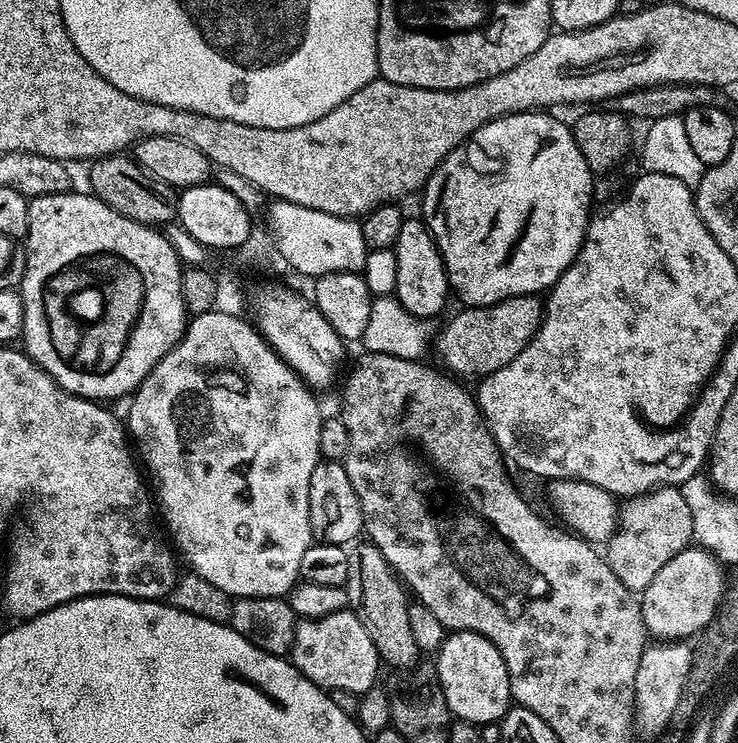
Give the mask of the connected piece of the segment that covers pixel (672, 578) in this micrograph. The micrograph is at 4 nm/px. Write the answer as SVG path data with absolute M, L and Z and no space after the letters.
M683 552L668 560L667 563L655 572L651 581L641 591L638 603L642 623L645 631L649 635L656 635L657 639L674 642L685 639L684 636L690 636L696 633L711 620L720 600L720 594L722 592L720 569L722 568L718 560L707 552L697 552L698 554L690 553Z

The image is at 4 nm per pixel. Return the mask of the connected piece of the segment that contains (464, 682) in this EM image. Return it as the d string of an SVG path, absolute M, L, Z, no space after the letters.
M452 630L445 635L435 653L434 675L440 679L440 688L448 703L448 711L457 720L477 726L495 724L503 720L513 703L506 662L499 648L484 636L467 630Z

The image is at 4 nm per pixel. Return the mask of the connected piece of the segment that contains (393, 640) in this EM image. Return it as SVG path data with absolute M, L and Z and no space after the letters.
M360 540L351 543L347 552L347 598L349 611L366 627L381 663L394 668L408 668L420 651L409 624L409 599L403 583L373 544Z

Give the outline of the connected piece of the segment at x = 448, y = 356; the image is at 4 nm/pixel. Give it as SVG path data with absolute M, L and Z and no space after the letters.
M536 294L510 296L496 304L464 306L445 326L436 340L436 348L449 373L473 372L476 378L504 368L536 335L542 319L541 297Z

